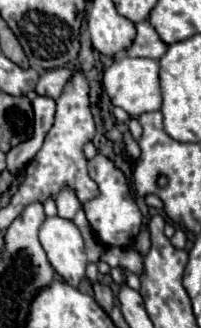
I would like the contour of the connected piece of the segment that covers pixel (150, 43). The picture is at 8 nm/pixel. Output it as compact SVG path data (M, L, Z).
M144 20L144 22L136 24L136 28L138 28L136 40L128 48L126 54L128 56L144 56L144 58L160 58L166 52L168 44L162 42L162 38L154 30L154 26L148 20Z

